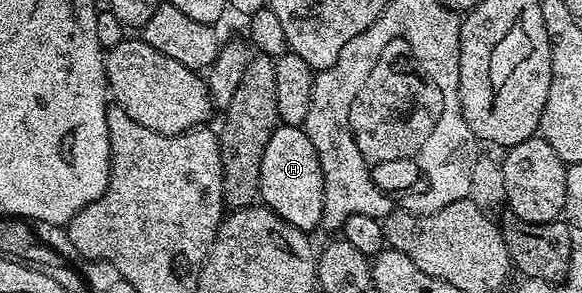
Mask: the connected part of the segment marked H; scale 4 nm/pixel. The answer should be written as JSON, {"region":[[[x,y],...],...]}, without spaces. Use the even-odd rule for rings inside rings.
{"region":[[[282,124],[272,134],[272,138],[268,138],[264,162],[260,162],[260,200],[265,207],[284,218],[284,222],[307,234],[313,233],[313,228],[323,223],[322,167],[316,154],[316,146],[312,146],[305,127]]]}

